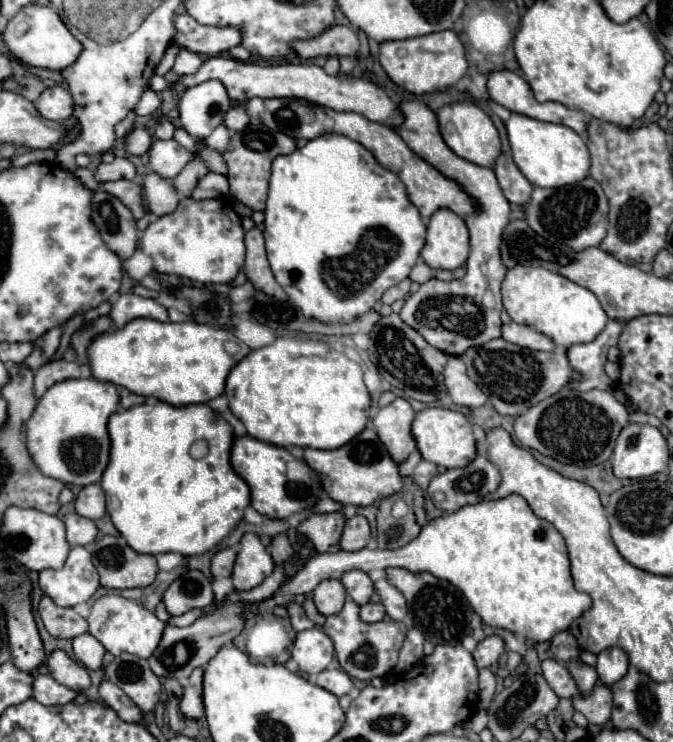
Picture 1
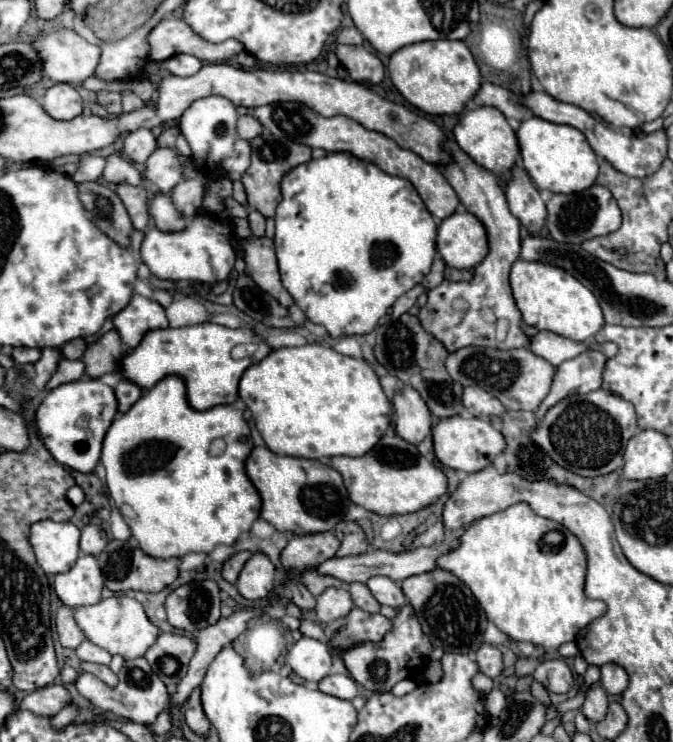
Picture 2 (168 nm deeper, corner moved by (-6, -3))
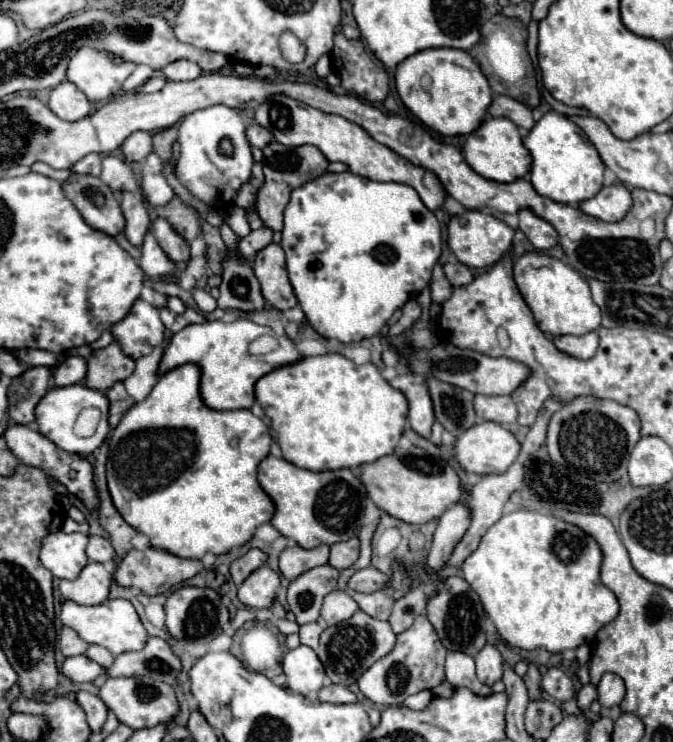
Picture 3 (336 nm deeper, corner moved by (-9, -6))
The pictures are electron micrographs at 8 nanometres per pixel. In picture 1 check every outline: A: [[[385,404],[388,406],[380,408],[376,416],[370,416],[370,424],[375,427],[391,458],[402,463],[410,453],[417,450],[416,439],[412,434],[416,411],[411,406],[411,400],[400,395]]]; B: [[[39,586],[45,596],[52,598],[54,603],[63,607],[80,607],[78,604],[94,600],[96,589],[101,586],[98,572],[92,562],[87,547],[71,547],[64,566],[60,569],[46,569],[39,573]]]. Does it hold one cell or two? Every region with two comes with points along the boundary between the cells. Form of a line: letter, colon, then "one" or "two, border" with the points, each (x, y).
A: one
B: one

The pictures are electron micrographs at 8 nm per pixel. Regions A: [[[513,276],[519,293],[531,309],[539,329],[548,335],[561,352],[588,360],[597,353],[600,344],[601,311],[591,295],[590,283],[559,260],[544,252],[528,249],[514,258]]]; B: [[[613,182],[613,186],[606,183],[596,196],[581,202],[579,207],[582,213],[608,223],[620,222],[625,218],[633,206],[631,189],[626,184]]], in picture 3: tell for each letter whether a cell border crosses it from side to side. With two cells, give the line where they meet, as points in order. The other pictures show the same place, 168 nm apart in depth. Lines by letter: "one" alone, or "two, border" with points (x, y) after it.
A: two, border (598, 331), (593, 329), (581, 335), (561, 334), (551, 338)
B: one

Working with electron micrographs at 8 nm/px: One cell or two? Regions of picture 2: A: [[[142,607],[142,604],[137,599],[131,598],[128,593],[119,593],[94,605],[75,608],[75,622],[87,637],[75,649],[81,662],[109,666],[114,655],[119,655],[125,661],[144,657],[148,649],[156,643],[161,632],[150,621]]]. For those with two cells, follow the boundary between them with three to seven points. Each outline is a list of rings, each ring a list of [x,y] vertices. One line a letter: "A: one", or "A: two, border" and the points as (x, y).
A: two, border (87, 639), (105, 648), (113, 655)

